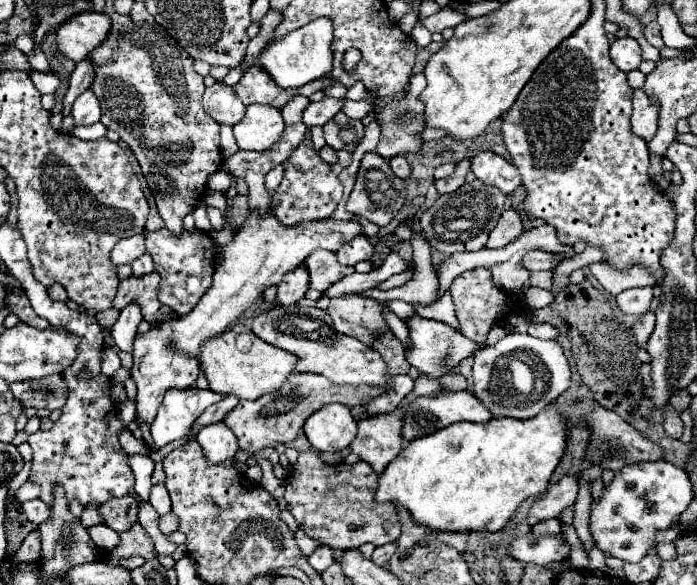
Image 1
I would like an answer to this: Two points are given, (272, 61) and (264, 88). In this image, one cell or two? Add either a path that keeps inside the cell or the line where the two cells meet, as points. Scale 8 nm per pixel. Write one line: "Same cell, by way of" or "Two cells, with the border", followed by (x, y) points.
Two cells, with the border (245, 74), (250, 72), (250, 69), (260, 68), (282, 89), (300, 88), (307, 84), (316, 83), (317, 80), (328, 79)

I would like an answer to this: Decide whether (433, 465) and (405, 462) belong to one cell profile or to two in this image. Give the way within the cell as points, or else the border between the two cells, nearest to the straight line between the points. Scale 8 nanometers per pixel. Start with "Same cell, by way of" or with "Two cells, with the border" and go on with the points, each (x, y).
Same cell, by way of (419, 469)

